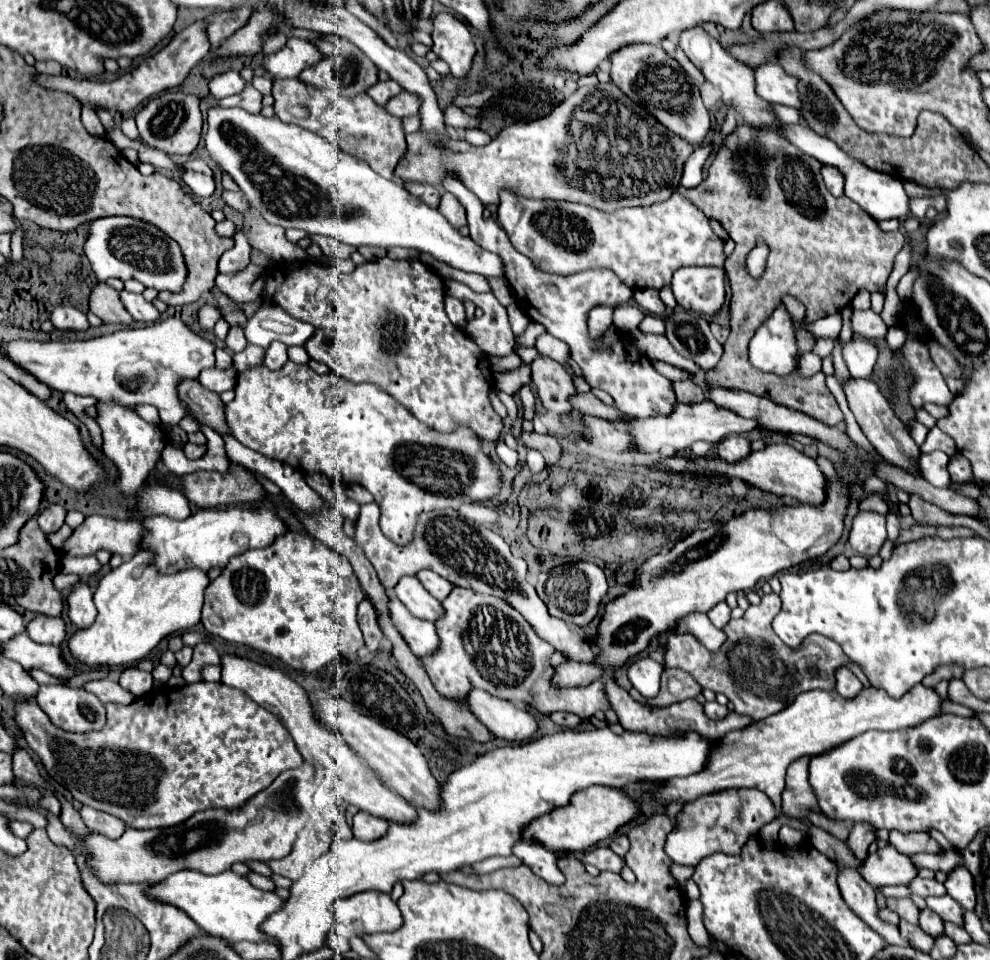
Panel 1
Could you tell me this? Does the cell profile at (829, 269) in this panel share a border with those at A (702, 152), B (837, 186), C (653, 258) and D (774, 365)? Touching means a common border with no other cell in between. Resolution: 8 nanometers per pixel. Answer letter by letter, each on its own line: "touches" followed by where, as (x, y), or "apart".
A: touches (692, 187)
B: touches (825, 184)
C: touches (693, 203)
D: touches (756, 367)

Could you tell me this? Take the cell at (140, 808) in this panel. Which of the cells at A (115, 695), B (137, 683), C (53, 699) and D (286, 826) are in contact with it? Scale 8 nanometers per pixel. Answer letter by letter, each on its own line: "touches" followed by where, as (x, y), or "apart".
A: touches (120, 703)
B: touches (145, 694)
C: touches (66, 729)
D: touches (215, 808)

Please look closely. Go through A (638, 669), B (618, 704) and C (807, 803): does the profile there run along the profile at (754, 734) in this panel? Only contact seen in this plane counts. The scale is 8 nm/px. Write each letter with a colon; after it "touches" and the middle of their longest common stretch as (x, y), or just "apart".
A: apart
B: touches (736, 729)
C: touches (785, 778)

